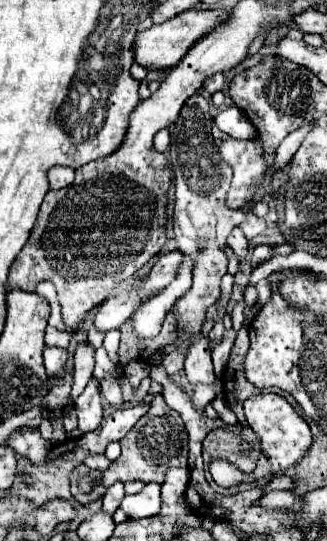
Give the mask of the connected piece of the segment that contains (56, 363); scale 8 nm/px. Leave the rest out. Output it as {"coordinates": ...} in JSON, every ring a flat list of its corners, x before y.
{"coordinates":[[44,348,44,366,48,378,60,378,64,372,68,352,64,348]]}

